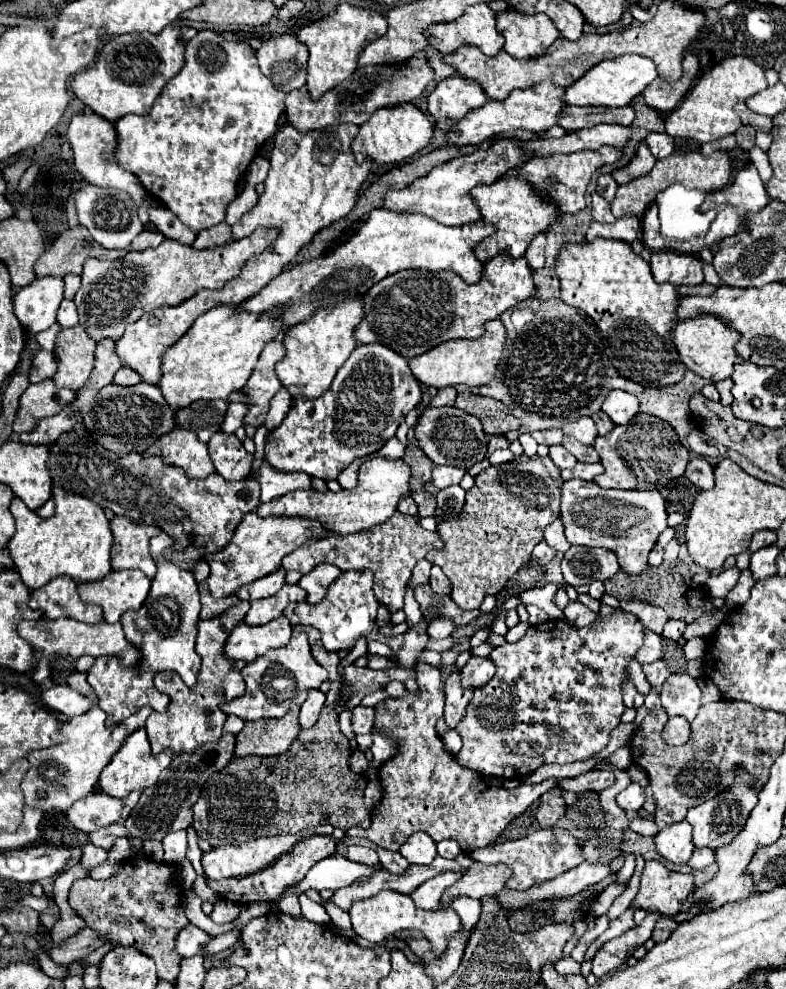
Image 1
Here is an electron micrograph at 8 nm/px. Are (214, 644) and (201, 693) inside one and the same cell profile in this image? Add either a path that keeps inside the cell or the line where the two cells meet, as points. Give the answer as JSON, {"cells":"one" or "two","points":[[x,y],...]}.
{"cells":"one","points":[[210,664],[218,675]]}

